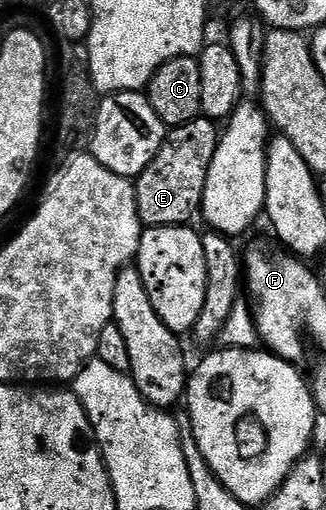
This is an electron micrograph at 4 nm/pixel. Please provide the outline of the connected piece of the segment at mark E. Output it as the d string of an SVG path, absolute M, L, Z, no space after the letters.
M204 117L174 127L166 134L165 144L159 149L155 161L151 161L135 180L139 217L146 228L179 227L188 224L189 218L200 212L218 138L218 124Z

